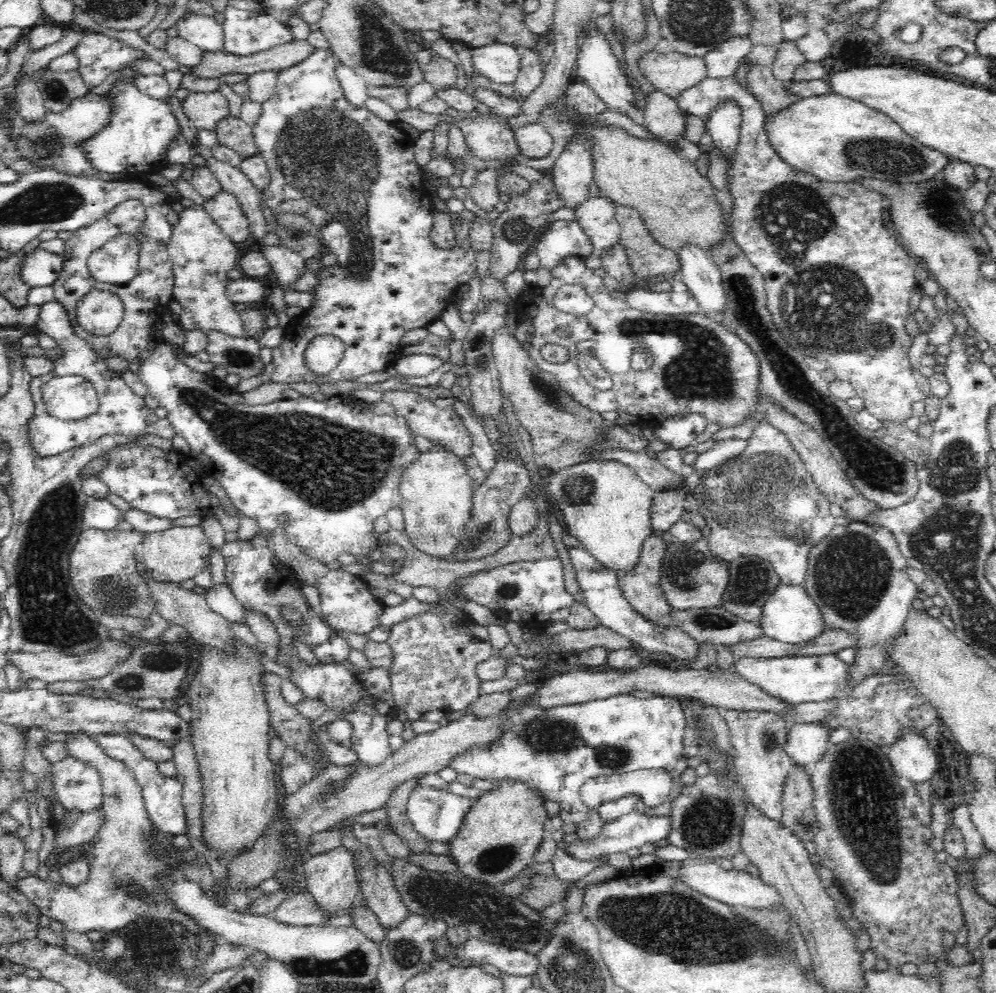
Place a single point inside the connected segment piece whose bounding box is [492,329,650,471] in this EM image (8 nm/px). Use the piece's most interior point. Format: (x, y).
(562, 432)

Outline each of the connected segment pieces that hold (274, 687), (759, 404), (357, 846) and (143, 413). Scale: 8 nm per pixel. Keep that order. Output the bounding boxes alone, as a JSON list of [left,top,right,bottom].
[[262,673,313,754],[755,392,882,522],[338,823,409,932],[24,300,149,458]]

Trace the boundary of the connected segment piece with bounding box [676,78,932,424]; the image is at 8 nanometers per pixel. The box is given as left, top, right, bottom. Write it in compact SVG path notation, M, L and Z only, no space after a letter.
M704 78L694 86L681 90L676 99L678 106L683 112L705 119L712 110L716 110L724 102L733 102L740 109L741 123L738 131L738 142L733 153L730 154L730 162L728 163L728 168L726 168L726 188L728 188L728 194L732 196L729 226L731 238L765 278L765 305L775 329L792 348L804 354L804 357L813 357L826 362L828 368L836 375L837 380L850 382L856 395L864 400L865 410L871 416L874 416L880 422L900 422L904 424L907 419L913 416L912 403L921 400L927 402L932 396L930 395L929 378L922 376L919 370L911 365L908 356L909 348L912 346L912 336L906 330L906 322L908 316L910 316L908 302L910 302L916 282L914 272L919 266L916 258L910 255L894 239L893 235L889 234L890 231L887 227L884 227L885 221L882 219L882 215L885 215L885 213L882 202L884 202L885 196L874 190L866 190L861 184L853 180L842 182L822 181L822 179L816 178L813 174L797 170L783 162L783 159L772 146L770 134L766 131L767 116L764 109L748 87L742 86L736 78L724 78L722 81L714 78Z

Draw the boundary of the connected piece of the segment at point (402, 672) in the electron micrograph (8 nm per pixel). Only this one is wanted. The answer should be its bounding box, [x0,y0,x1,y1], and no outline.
[386,612,493,722]

